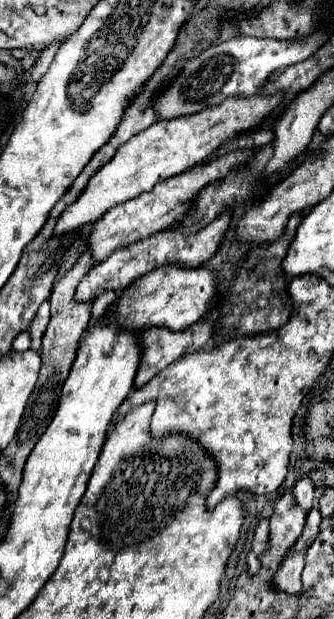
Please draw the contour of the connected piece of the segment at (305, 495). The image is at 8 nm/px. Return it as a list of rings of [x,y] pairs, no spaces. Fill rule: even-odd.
[[[308,476],[300,478],[300,482],[294,486],[294,498],[296,498],[296,504],[304,506],[304,510],[312,508],[312,500],[314,500],[314,482],[312,482],[312,478],[308,478]]]

